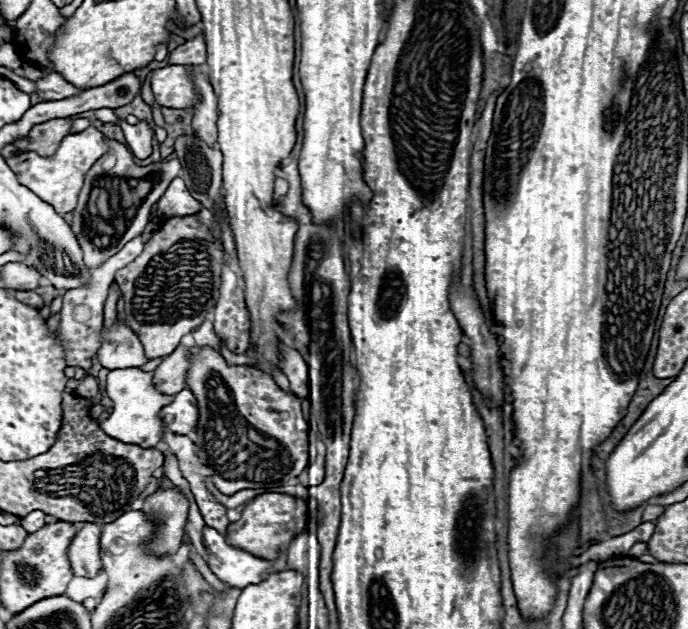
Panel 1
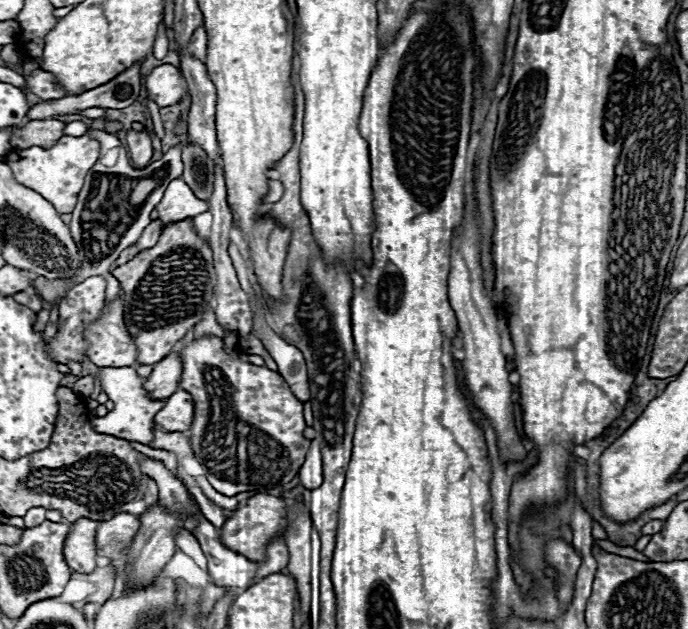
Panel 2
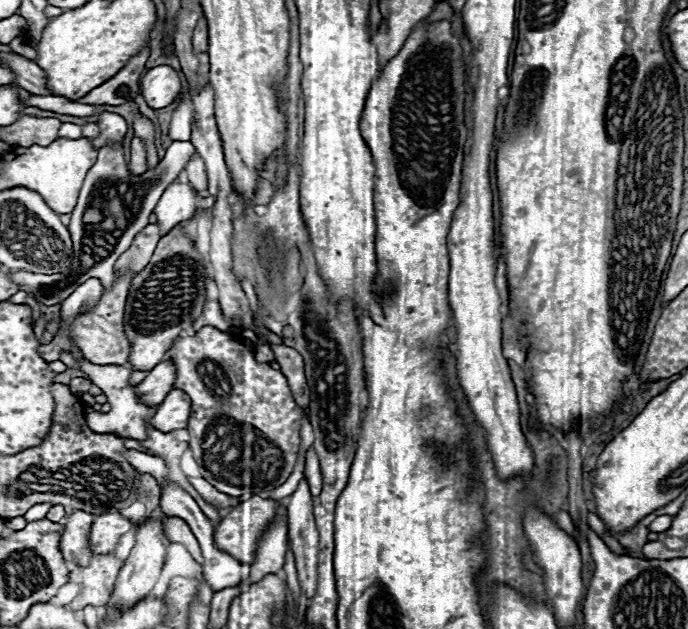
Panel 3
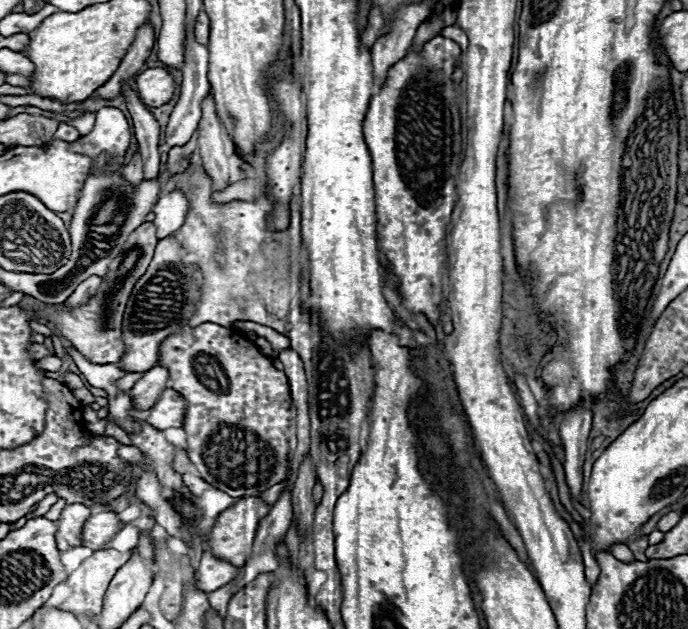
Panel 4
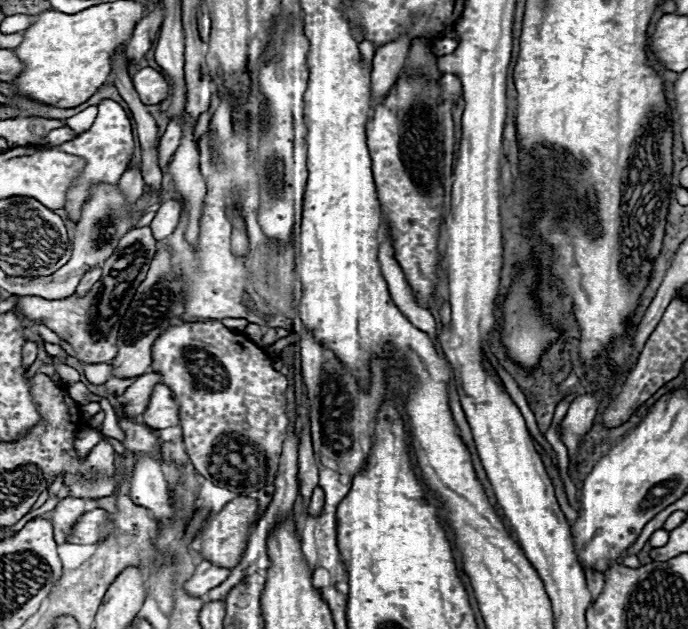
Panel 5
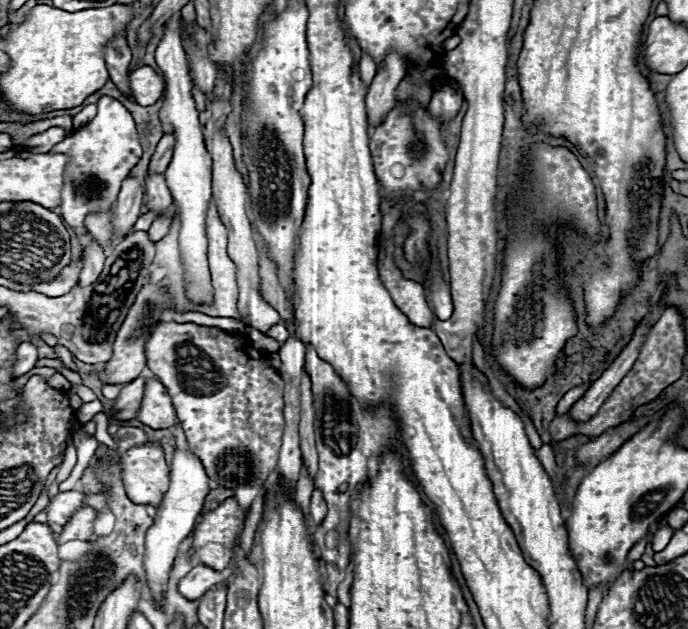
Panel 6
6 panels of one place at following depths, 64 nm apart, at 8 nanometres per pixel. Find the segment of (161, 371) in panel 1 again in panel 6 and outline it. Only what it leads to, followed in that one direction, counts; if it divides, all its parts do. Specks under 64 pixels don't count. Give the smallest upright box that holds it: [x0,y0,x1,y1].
[112,378,144,420]

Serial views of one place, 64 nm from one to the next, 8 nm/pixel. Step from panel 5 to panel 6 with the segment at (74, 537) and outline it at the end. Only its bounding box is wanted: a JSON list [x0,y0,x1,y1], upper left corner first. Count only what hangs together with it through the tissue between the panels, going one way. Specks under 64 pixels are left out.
[56,506,96,542]

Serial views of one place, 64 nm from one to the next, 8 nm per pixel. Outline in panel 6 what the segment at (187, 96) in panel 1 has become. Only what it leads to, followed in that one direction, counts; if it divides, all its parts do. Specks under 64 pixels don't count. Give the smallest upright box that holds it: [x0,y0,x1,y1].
[128,66,164,106]

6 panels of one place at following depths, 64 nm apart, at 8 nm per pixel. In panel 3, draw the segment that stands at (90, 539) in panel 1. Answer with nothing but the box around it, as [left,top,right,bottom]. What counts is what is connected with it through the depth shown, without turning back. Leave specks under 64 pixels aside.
[60,510,94,566]

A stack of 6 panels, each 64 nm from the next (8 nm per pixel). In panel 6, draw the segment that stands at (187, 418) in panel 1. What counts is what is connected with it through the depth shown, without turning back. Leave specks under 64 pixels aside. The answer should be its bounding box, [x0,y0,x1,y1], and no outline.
[138,378,178,428]

